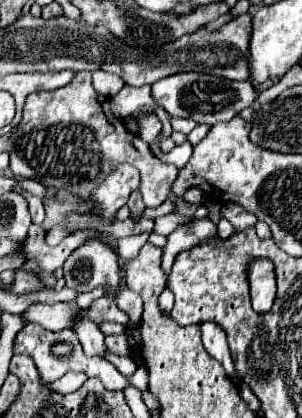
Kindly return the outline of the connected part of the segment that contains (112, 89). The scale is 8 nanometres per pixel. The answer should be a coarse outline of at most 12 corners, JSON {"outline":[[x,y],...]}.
{"outline":[[93,72],[93,86],[111,98],[125,86],[119,76]]}

